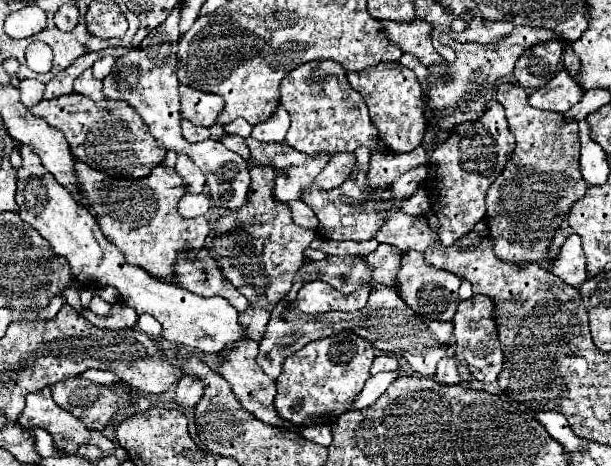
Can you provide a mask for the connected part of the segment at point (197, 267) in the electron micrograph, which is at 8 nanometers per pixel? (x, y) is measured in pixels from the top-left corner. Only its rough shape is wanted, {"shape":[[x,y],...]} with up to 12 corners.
{"shape":[[179,257],[177,285],[203,297],[225,297],[239,313],[249,305],[215,259]]}

